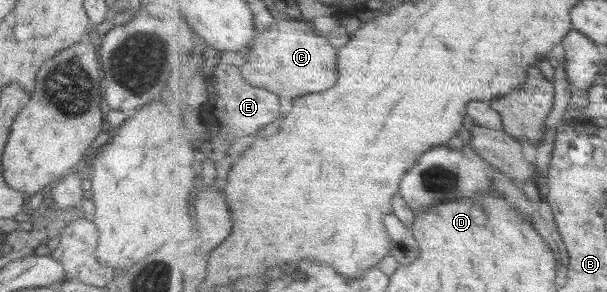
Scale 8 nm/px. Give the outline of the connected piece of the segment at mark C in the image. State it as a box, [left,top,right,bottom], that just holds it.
[243,19,339,97]

